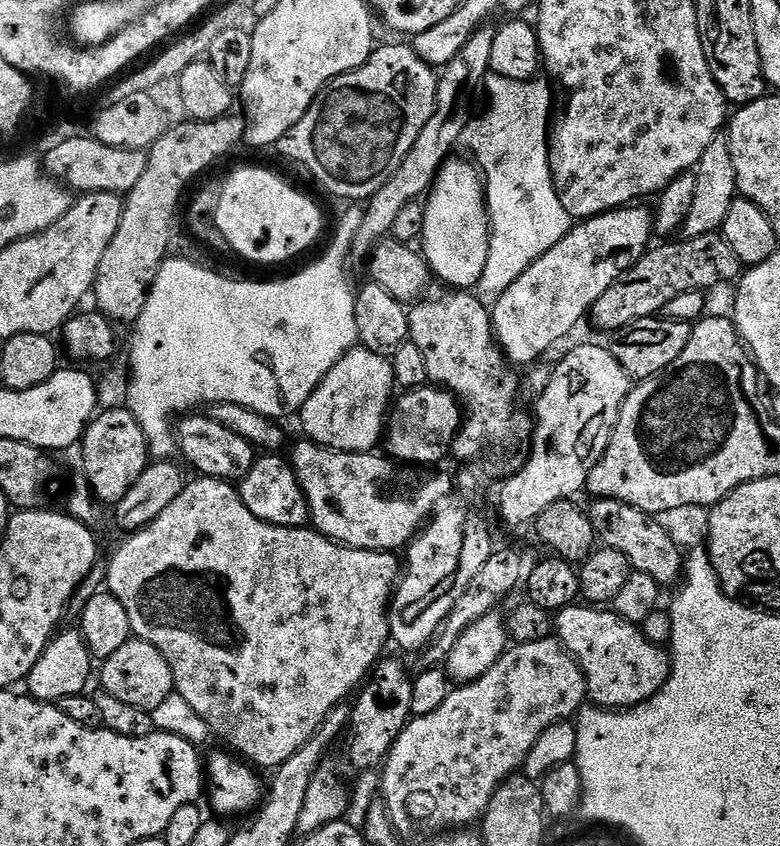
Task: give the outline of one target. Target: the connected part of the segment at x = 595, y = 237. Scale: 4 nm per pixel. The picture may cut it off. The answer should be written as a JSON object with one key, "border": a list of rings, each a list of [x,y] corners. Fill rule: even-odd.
{"border":[[[625,206],[613,208],[611,212],[603,212],[600,216],[592,216],[589,220],[579,221],[572,231],[554,246],[554,250],[546,250],[502,298],[491,309],[492,330],[496,334],[496,339],[504,355],[508,357],[513,365],[520,364],[535,365],[543,352],[548,352],[559,340],[564,340],[580,324],[580,319],[587,317],[591,313],[594,302],[610,290],[619,280],[624,279],[635,264],[642,259],[654,240],[654,216],[651,211],[640,206]]]}

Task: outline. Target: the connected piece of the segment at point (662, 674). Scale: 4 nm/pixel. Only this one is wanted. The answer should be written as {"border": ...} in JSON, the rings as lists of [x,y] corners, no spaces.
{"border":[[[577,602],[555,613],[554,636],[580,663],[588,683],[588,700],[597,708],[637,708],[658,694],[672,673],[671,655],[661,645],[646,639],[637,625],[600,606]]]}

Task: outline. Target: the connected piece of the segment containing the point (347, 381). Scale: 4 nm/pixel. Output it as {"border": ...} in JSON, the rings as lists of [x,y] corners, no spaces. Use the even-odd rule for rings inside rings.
{"border":[[[363,346],[351,348],[336,363],[334,370],[322,378],[300,409],[298,421],[304,427],[303,435],[336,452],[372,452],[385,435],[386,417],[394,400],[392,388],[396,387],[389,357],[374,354]]]}

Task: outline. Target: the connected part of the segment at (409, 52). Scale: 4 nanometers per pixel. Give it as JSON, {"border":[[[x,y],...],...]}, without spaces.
{"border":[[[407,43],[405,44],[384,44],[373,47],[370,58],[362,66],[358,66],[354,70],[350,70],[346,74],[342,74],[338,78],[334,78],[328,83],[323,90],[314,98],[314,102],[310,106],[310,110],[306,110],[306,114],[302,114],[302,118],[295,124],[285,136],[280,139],[278,151],[288,160],[293,160],[296,164],[301,164],[304,168],[312,171],[312,176],[329,192],[332,196],[341,196],[344,200],[352,200],[348,202],[367,202],[371,200],[373,194],[378,190],[382,190],[382,186],[386,186],[386,182],[394,174],[394,170],[398,170],[398,166],[402,166],[402,158],[406,158],[406,154],[410,154],[410,146],[414,146],[414,142],[418,142],[418,134],[422,134],[422,126],[426,126],[426,122],[430,122],[430,114],[434,114],[434,102],[436,101],[436,82],[438,79],[437,69],[432,68],[426,62],[422,62],[422,58],[418,58],[418,54]]]}

